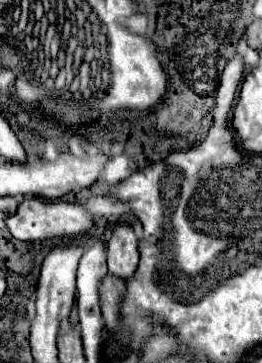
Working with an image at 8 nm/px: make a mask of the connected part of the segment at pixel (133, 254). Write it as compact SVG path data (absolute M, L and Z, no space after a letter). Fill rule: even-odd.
M118 224L108 240L108 272L128 280L138 270L138 240L130 224Z

